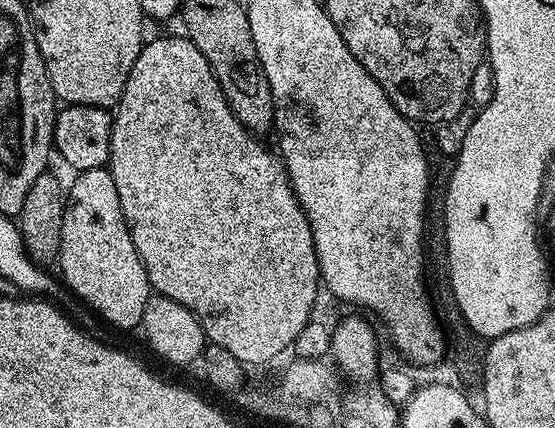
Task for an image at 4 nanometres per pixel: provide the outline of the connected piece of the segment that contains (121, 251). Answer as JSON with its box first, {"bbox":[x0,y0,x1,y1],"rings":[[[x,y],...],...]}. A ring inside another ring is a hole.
{"bbox":[58,167,154,329],"rings":[[[107,167],[86,170],[75,179],[72,189],[67,189],[66,192],[62,222],[58,269],[64,275],[63,287],[68,287],[82,303],[89,304],[106,323],[113,324],[116,328],[139,329],[146,302],[152,299],[154,293],[152,283],[148,281],[148,275],[142,266],[142,258],[138,258],[138,250],[134,250],[134,242],[122,214],[122,202],[118,202],[118,186],[114,186],[114,178]]]}

